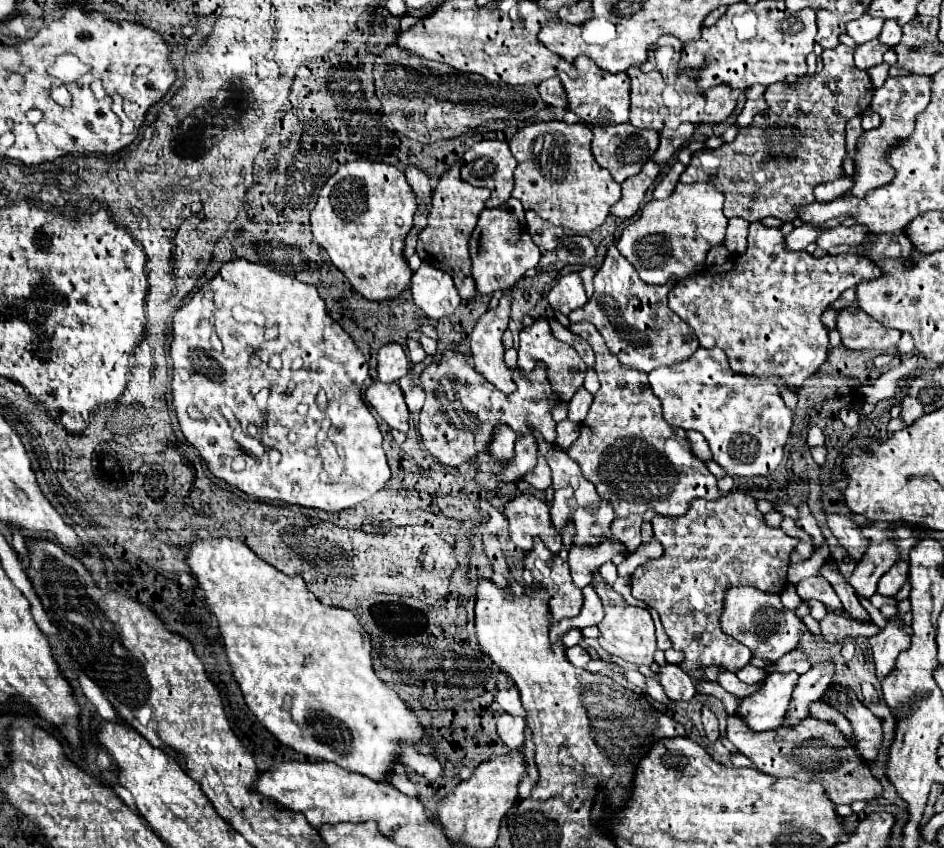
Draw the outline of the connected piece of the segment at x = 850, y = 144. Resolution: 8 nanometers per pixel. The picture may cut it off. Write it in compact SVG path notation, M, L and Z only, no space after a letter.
M860 115L852 117L852 119L846 123L846 149L848 149L848 155L850 155L850 157L854 157L856 143L858 143L858 139L860 139L860 135L864 133L864 129L862 129L860 123L862 123L862 117L860 117Z

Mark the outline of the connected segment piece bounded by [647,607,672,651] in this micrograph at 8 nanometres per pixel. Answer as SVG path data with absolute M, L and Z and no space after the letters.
M647 607L649 610L651 617L653 619L653 622L655 624L656 628L656 643L657 643L657 648L662 651L666 651L667 649L672 647L671 641L666 635L665 630L662 626L662 623L660 621L659 615L656 610Z

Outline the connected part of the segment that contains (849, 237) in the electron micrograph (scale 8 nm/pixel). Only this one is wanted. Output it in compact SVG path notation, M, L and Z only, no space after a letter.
M838 225L830 231L824 231L820 235L820 241L818 247L820 249L830 249L830 247L836 247L836 245L860 245L868 235L868 227L864 227L864 235L862 235L862 225L852 225L852 227L844 227L844 225Z

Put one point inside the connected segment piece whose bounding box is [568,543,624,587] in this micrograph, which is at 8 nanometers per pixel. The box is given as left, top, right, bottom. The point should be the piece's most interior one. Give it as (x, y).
(582, 561)

